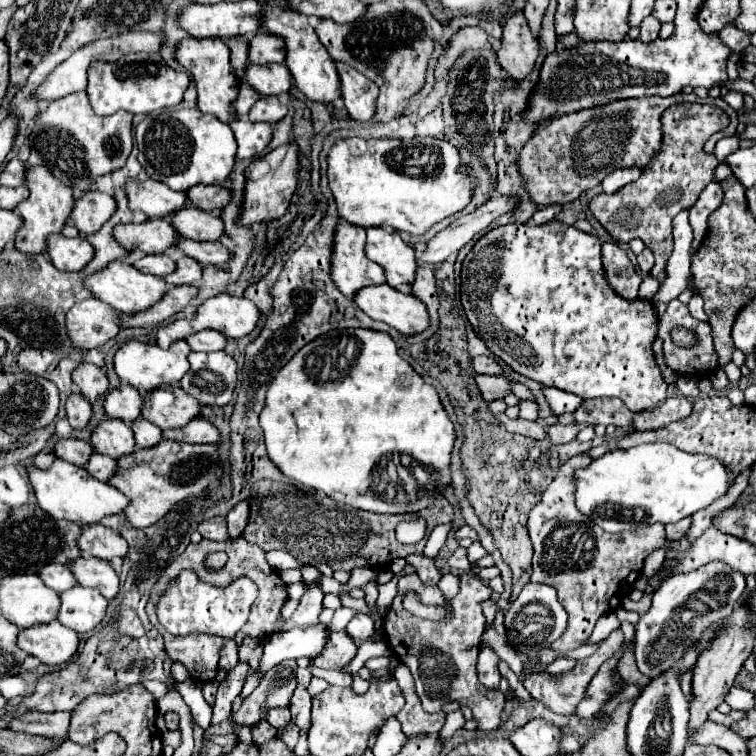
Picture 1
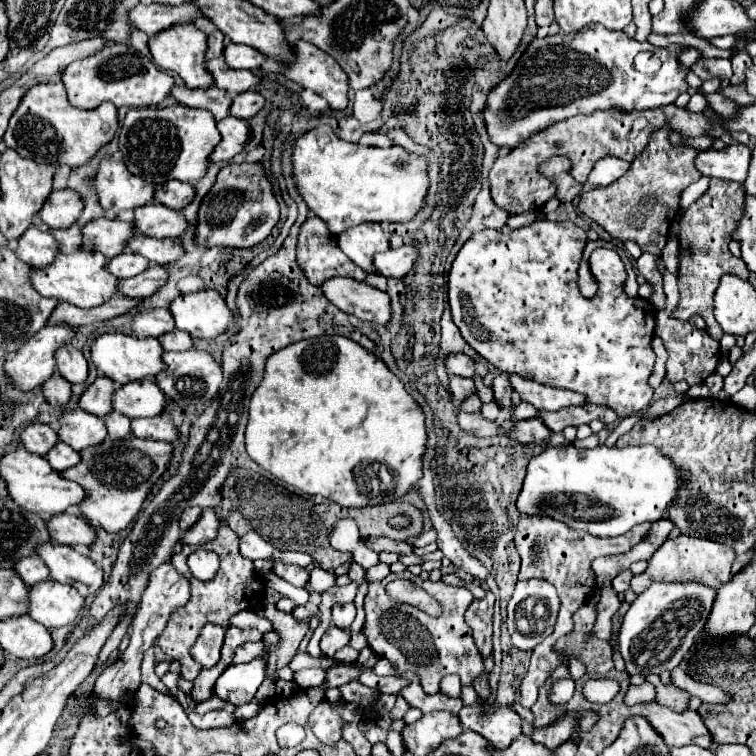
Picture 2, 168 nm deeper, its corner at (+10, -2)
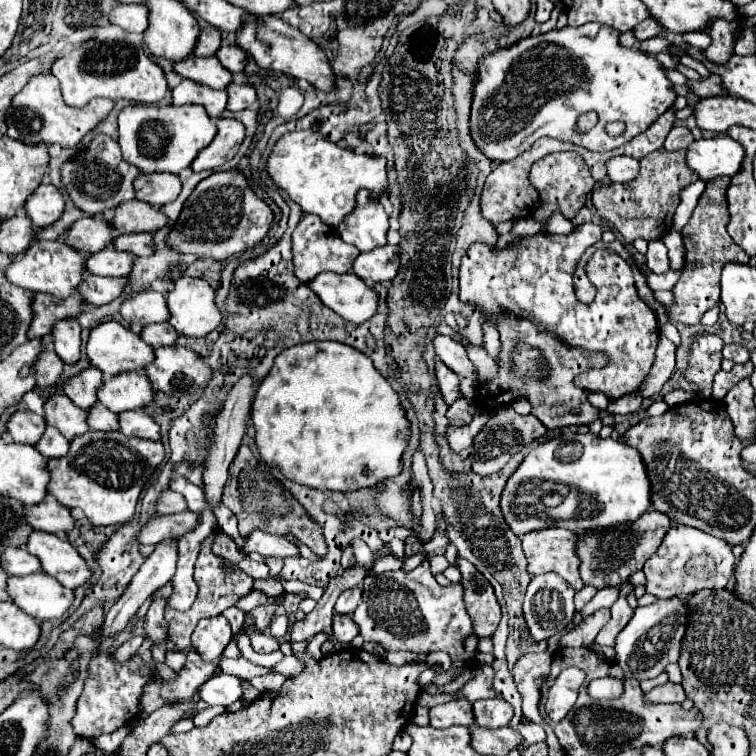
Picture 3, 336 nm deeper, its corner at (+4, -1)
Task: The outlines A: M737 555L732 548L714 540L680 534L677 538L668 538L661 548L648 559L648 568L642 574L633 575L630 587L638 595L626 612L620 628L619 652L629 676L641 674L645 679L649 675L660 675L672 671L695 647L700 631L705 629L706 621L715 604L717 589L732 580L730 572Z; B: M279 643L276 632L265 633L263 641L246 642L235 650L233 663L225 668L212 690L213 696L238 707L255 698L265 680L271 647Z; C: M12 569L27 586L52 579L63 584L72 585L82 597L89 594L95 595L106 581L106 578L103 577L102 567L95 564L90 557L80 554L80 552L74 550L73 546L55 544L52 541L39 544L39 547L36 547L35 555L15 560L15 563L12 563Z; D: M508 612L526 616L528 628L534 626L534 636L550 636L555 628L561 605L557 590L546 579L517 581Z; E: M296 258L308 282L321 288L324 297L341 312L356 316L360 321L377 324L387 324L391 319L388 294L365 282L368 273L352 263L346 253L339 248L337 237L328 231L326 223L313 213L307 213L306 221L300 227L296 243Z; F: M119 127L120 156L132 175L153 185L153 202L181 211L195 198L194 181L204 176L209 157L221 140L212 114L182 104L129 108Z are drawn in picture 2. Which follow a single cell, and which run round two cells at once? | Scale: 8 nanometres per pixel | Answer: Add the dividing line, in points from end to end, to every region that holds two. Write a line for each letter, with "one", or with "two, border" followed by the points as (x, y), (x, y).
A: two, border (716, 589), (695, 581), (687, 581), (685, 583), (652, 582), (638, 595)
B: two, border (263, 641), (264, 649), (261, 656), (256, 656), (246, 662), (233, 663)
C: two, border (35, 555), (46, 565), (50, 578)
D: one
E: two, border (364, 281), (337, 275), (326, 279), (319, 287)
F: two, border (191, 184), (171, 178), (153, 185)

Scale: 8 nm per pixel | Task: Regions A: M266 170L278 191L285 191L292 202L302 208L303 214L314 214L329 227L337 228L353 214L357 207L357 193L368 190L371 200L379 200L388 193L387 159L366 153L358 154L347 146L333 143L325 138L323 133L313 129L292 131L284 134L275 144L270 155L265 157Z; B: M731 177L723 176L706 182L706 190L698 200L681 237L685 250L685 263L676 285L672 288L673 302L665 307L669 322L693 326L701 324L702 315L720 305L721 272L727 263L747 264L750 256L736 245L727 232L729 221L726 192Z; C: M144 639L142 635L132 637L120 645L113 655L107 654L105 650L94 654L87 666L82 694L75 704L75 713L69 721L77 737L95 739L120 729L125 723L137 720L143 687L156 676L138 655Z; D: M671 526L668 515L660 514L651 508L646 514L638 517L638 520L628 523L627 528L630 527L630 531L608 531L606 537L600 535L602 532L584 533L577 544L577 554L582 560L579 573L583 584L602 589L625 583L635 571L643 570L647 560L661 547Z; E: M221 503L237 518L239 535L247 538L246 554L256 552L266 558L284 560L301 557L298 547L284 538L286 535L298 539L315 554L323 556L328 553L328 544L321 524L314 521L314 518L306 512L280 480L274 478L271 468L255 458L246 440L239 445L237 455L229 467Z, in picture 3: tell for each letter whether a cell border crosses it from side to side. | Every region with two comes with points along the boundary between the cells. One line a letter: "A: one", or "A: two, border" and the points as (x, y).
A: one
B: one
C: two, border (112, 655), (112, 658), (117, 662), (126, 662), (137, 655)
D: one
E: two, border (246, 537), (256, 529), (283, 537)

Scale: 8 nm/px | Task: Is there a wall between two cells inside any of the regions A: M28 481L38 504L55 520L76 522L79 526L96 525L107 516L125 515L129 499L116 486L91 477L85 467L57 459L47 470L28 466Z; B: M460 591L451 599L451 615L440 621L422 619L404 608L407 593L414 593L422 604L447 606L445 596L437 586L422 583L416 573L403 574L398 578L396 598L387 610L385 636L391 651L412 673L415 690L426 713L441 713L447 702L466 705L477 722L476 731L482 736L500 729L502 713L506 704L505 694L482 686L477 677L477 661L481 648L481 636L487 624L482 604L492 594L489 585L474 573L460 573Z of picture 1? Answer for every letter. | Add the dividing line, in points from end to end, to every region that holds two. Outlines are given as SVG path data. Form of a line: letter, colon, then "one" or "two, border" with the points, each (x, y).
A: one
B: one

